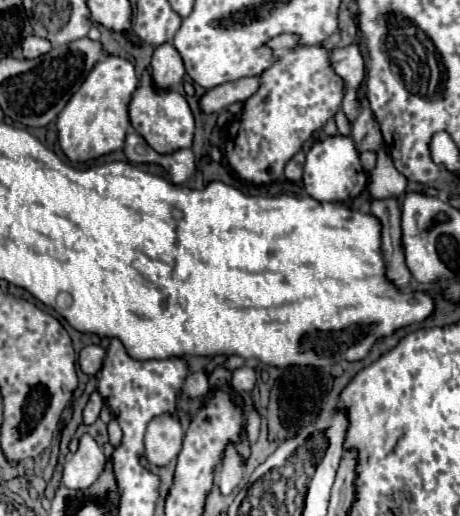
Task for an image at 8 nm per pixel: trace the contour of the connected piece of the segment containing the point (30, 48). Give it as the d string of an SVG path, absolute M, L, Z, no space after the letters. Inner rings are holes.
M34 34L28 36L28 38L24 40L24 44L22 44L24 58L38 58L38 56L50 52L50 48L52 48L52 44L50 44L48 40L42 40L40 36L34 36Z

